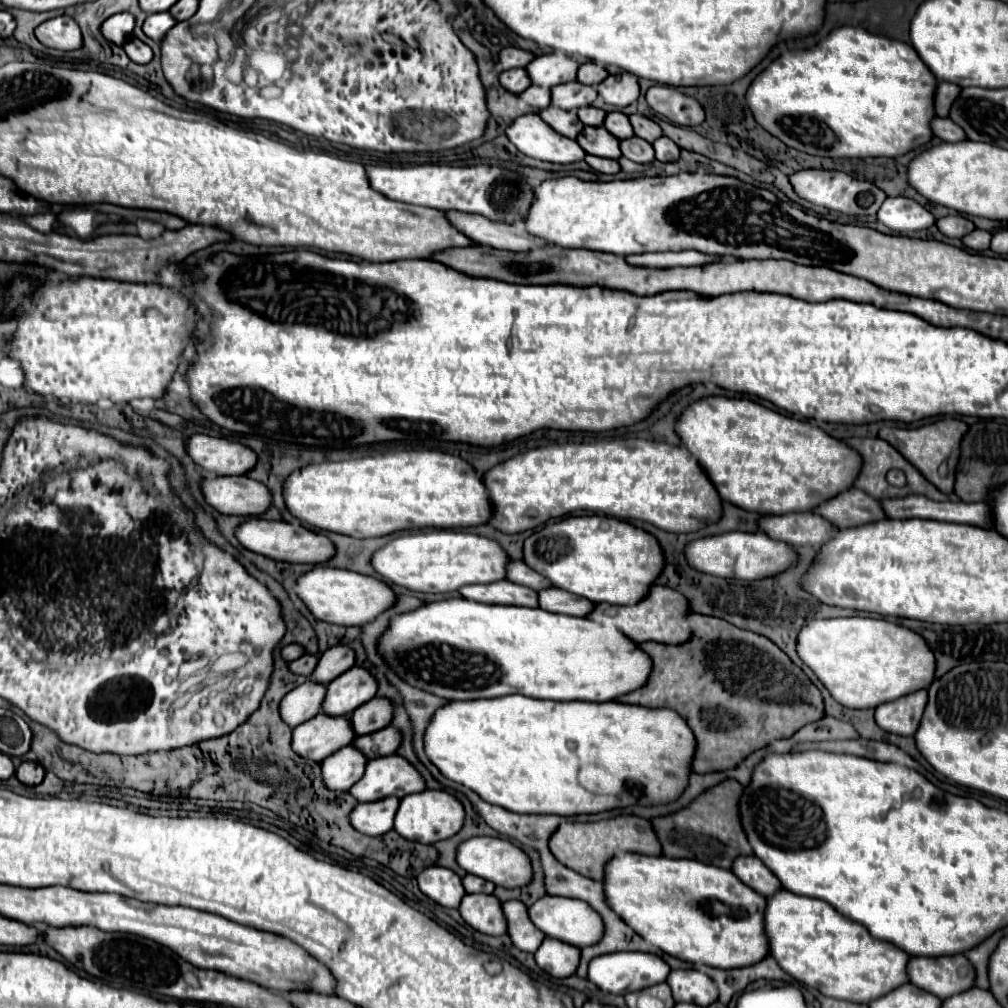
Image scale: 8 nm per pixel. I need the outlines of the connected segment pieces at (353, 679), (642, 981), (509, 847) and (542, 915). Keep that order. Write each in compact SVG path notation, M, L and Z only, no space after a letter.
M352 667L326 685L326 697L322 701L322 713L332 717L348 717L356 707L370 701L376 695L374 677L362 669Z
M608 953L608 955L598 955L590 961L588 967L588 979L598 985L600 989L614 993L614 995L624 995L628 991L638 991L656 983L666 981L666 975L670 973L670 967L652 953Z
M472 837L472 839L462 841L456 851L456 861L466 873L478 875L482 879L492 881L494 885L502 885L508 889L522 887L532 879L532 867L524 851L512 845L510 841L498 839L498 837Z
M554 895L540 897L534 905L528 907L528 917L546 937L560 939L578 949L598 943L598 939L602 937L602 929L604 929L600 915L588 903L580 899L568 899L568 897L554 897Z

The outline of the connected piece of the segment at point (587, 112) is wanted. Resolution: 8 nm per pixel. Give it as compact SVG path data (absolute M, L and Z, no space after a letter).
M582 107L582 109L578 109L578 119L580 119L584 125L602 127L604 117L606 117L606 113L604 113L602 109L596 109L596 107Z

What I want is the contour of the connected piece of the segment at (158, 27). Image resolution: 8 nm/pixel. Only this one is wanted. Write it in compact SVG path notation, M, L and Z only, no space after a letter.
M166 11L166 13L152 13L148 15L148 19L144 21L144 33L154 39L154 41L162 41L164 35L176 25L176 19Z

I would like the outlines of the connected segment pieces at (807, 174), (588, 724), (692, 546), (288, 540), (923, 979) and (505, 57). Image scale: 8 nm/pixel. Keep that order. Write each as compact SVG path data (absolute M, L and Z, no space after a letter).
M804 169L798 171L794 175L790 175L790 183L794 187L794 191L798 193L798 197L832 209L832 211L840 211L846 215L876 215L876 211L880 209L880 205L886 199L886 193L882 189L878 189L876 185L872 185L870 181L860 181L850 177L848 173L840 173L840 171L820 171L820 169Z
M506 695L506 697L476 699L476 701L450 701L442 705L438 711L434 711L424 731L424 753L440 769L440 773L446 779L476 791L486 803L510 809L514 813L554 813L554 815L564 815L564 817L580 815L580 813L600 813L600 811L608 811L614 807L628 807L628 805L658 805L658 803L668 803L676 799L688 783L694 747L696 747L696 741L690 727L672 709L650 709L650 707L616 703L616 701L606 701L606 703L544 701L544 699L532 699L526 695Z
M722 533L722 535L710 535L702 539L694 539L686 543L684 555L688 559L688 565L700 573L708 573L714 577L732 577L732 579L764 579L768 575L774 575L782 569L786 569L794 561L794 551L782 543L774 541L764 533Z
M250 517L240 523L234 531L234 537L248 549L260 555L266 555L276 561L288 563L322 563L334 555L334 547L326 535L314 533L302 527L298 521L268 521L262 517Z
M964 955L910 957L908 981L940 999L952 997L974 985L974 967Z
M506 47L506 49L502 49L502 51L500 51L500 65L502 65L502 69L526 67L532 59L534 59L534 55L532 55L530 51L524 51L524 49Z

